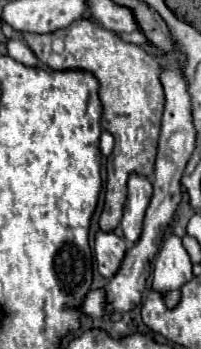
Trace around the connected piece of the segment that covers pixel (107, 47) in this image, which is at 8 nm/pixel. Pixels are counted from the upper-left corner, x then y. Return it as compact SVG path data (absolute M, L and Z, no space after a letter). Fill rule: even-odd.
M78 19L68 29L48 33L48 35L22 35L26 45L36 53L38 61L54 71L70 71L80 69L92 73L98 83L98 95L102 101L102 129L110 131L116 139L112 151L112 167L114 167L114 187L108 187L104 211L100 215L100 229L114 231L122 219L124 201L126 201L126 181L132 173L142 177L154 175L154 161L156 161L156 147L158 147L158 133L160 121L164 111L164 91L160 83L160 63L142 47L122 41L118 35L102 29L92 19ZM62 39L64 51L56 53L52 43Z

